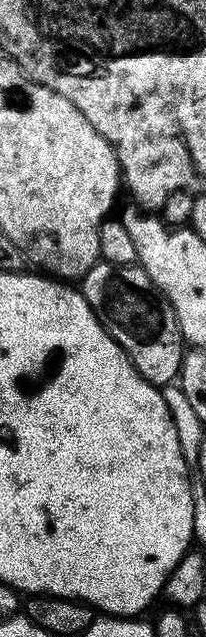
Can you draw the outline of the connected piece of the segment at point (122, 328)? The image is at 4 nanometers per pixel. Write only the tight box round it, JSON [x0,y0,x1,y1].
[78,263,186,388]

